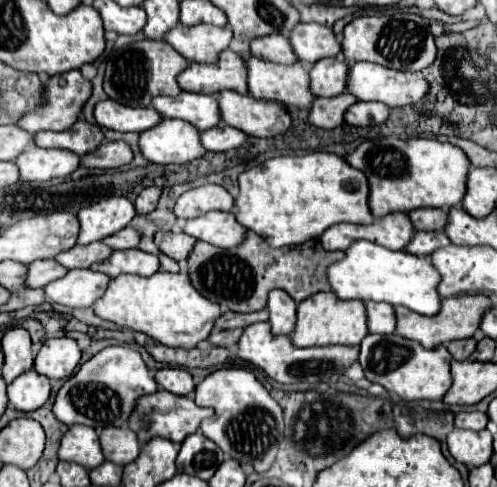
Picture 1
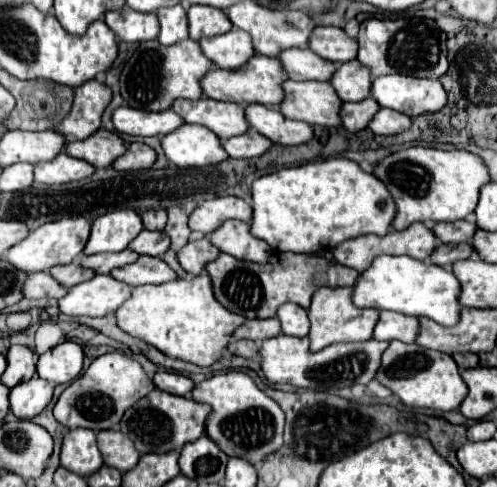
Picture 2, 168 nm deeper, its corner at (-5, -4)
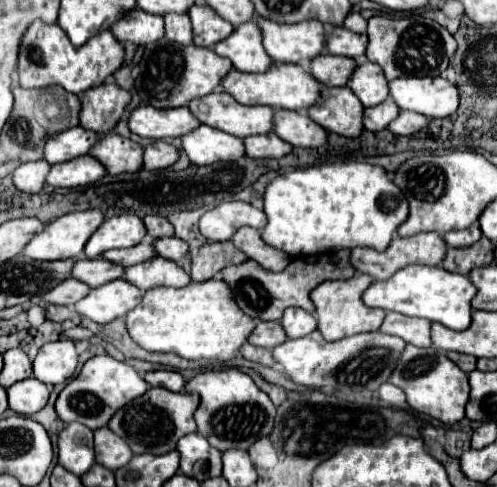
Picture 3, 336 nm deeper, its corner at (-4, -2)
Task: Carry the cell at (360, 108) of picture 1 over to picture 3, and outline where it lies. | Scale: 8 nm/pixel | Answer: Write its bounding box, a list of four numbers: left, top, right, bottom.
[388,112,430,136]

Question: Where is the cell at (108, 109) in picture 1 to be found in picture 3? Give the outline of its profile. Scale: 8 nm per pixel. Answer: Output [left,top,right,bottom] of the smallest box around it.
[130,106,200,138]

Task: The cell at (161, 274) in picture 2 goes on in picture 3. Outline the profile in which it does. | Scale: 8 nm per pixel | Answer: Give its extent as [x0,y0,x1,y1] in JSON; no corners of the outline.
[124,256,190,290]

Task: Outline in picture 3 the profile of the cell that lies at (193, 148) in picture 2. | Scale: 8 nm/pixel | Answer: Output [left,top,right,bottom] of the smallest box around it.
[182,126,246,166]

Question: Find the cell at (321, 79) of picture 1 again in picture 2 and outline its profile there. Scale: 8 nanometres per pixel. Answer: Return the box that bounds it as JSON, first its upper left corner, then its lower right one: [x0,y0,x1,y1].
[329,60,371,102]

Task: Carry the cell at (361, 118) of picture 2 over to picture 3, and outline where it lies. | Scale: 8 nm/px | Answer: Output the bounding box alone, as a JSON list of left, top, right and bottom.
[364,100,398,130]

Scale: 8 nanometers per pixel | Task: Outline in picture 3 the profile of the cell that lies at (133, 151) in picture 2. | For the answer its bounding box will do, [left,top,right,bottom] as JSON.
[144,140,180,170]

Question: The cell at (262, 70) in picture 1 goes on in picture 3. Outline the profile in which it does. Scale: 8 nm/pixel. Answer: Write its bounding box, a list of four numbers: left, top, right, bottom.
[306,88,364,138]

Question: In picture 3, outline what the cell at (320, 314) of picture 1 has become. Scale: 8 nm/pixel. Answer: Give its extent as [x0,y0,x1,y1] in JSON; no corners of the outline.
[312,272,386,342]

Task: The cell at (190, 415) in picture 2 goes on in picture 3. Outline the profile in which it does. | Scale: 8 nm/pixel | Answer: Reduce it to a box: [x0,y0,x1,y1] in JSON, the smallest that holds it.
[108,388,200,454]

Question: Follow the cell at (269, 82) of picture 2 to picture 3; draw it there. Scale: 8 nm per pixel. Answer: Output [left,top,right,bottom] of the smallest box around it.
[224,62,322,110]

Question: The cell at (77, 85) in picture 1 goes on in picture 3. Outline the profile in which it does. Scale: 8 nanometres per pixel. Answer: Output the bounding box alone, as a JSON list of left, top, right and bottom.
[80,84,132,134]

